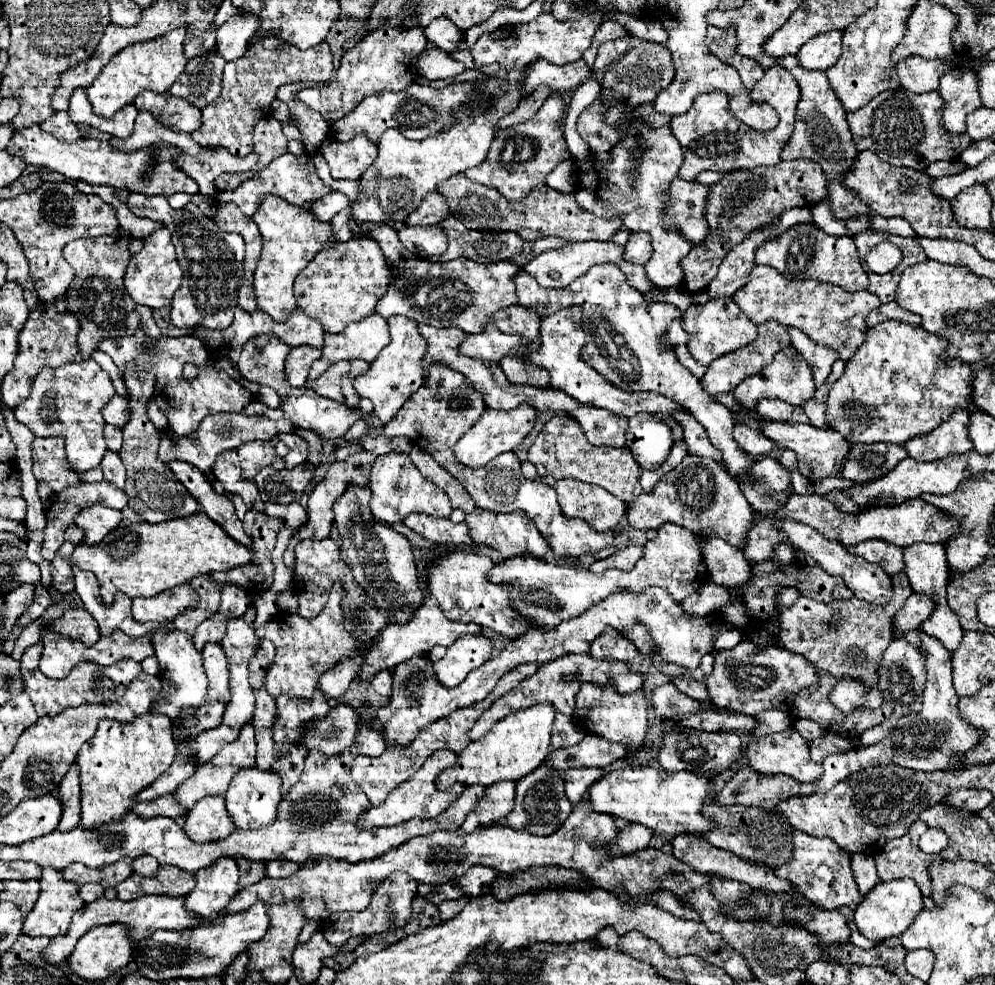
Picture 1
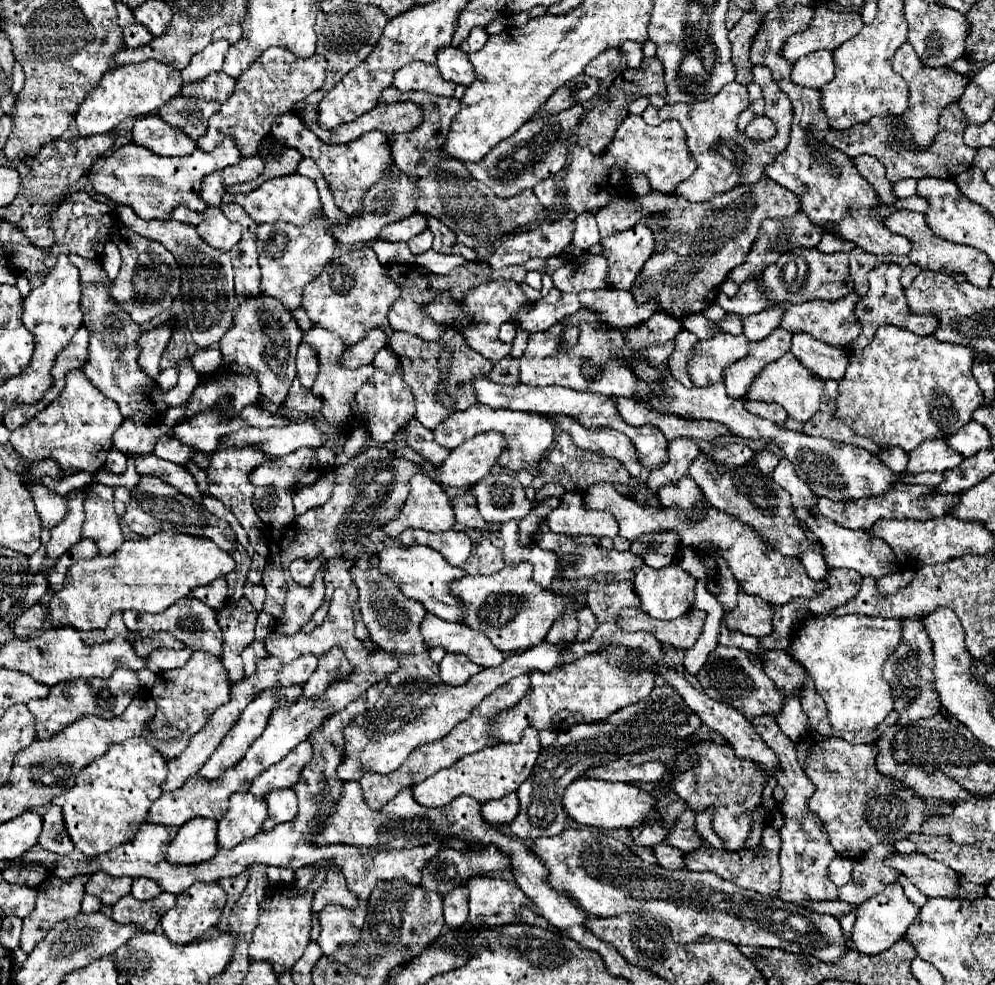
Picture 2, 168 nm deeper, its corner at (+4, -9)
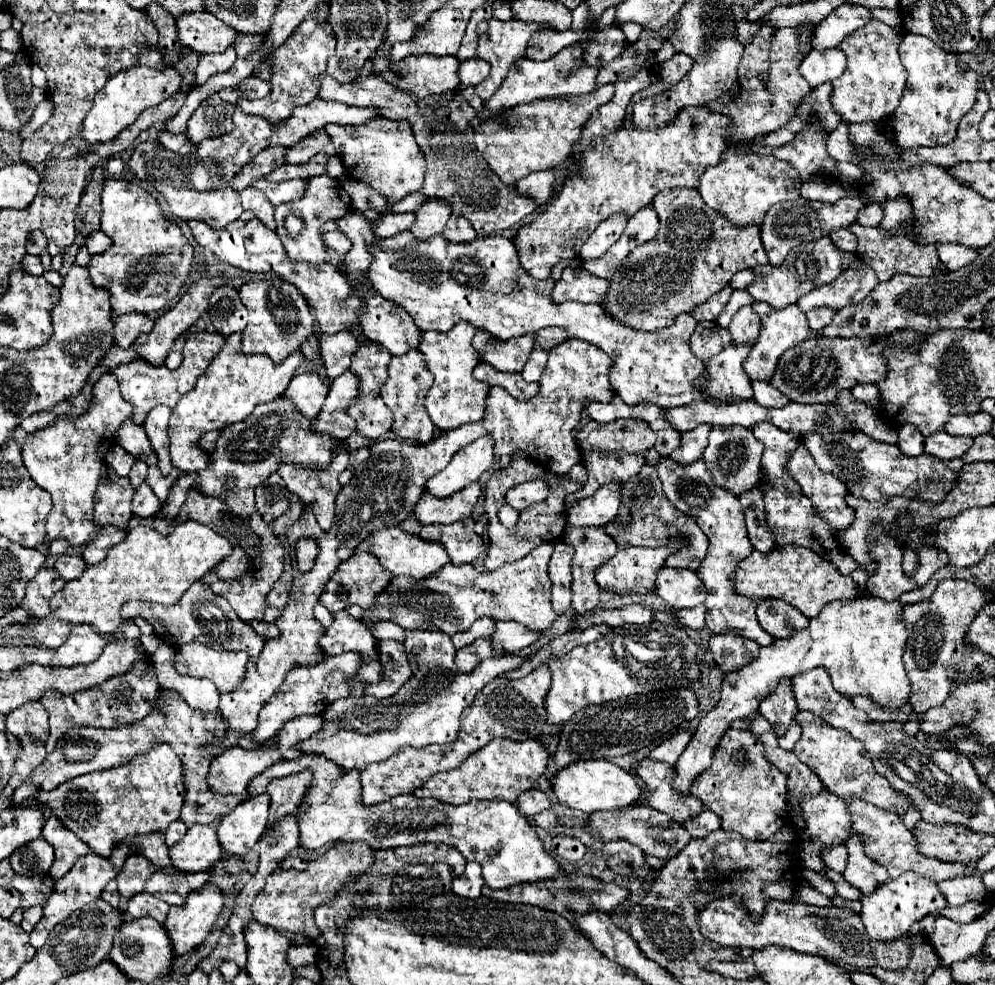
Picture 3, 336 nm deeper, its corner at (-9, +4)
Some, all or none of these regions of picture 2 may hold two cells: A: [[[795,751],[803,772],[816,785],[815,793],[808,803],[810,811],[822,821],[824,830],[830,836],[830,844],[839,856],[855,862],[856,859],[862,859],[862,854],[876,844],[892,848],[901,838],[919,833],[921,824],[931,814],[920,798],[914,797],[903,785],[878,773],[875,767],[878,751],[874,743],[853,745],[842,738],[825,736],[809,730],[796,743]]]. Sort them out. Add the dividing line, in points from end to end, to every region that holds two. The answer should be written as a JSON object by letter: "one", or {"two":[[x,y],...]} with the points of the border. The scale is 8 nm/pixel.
{"A":"one"}

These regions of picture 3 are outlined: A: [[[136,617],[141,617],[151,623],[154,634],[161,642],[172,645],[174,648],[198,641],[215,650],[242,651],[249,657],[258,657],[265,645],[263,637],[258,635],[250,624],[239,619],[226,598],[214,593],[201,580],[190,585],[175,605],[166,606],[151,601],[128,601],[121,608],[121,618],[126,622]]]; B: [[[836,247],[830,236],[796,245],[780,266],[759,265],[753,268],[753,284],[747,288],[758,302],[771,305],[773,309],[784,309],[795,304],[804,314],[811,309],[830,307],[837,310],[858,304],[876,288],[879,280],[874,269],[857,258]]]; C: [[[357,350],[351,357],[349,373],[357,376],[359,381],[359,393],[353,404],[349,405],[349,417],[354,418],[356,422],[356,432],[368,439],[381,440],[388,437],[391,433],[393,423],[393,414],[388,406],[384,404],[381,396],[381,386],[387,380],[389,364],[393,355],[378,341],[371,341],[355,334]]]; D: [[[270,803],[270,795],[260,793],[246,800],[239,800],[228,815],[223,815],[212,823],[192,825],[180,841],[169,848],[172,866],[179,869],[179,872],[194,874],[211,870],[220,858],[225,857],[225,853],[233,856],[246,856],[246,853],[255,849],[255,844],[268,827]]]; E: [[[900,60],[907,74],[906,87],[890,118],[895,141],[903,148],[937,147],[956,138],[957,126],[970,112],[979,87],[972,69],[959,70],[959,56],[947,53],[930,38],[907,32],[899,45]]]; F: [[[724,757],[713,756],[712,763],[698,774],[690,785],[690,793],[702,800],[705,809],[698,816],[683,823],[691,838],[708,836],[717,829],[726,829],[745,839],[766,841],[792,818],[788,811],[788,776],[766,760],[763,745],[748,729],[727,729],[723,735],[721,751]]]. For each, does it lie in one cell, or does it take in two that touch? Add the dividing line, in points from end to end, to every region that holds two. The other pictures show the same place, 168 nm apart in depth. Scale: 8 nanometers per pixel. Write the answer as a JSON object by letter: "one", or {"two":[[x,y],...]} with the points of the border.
{"A":"one","B":{"two":[[857,258],[830,282],[810,290],[795,304]]},"C":"one","D":{"two":[[221,818],[216,830],[216,836],[224,853]]},"E":"one","F":{"two":[[705,808],[708,808],[715,814],[720,820],[721,827]]}}

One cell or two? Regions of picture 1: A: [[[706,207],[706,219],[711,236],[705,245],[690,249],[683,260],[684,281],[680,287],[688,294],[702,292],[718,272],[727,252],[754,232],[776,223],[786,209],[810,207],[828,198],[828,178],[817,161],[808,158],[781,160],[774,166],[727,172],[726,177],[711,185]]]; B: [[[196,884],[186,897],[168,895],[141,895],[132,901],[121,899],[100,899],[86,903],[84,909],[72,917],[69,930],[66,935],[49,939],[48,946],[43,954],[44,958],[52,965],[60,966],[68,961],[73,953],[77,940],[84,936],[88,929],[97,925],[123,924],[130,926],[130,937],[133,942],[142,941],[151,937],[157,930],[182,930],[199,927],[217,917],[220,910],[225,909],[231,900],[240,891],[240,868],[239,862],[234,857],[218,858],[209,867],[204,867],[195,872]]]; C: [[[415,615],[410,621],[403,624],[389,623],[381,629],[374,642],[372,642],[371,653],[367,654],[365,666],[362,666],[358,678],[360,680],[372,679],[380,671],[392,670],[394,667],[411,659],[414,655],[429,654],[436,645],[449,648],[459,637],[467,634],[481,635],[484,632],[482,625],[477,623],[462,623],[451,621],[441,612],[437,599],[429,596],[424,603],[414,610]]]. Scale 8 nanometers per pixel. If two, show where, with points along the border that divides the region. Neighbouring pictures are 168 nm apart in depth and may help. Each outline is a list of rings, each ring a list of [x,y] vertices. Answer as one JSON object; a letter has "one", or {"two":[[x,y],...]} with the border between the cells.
{"A":"one","B":{"two":[[186,897],[185,905],[190,910],[201,916],[212,918]]},"C":"one"}

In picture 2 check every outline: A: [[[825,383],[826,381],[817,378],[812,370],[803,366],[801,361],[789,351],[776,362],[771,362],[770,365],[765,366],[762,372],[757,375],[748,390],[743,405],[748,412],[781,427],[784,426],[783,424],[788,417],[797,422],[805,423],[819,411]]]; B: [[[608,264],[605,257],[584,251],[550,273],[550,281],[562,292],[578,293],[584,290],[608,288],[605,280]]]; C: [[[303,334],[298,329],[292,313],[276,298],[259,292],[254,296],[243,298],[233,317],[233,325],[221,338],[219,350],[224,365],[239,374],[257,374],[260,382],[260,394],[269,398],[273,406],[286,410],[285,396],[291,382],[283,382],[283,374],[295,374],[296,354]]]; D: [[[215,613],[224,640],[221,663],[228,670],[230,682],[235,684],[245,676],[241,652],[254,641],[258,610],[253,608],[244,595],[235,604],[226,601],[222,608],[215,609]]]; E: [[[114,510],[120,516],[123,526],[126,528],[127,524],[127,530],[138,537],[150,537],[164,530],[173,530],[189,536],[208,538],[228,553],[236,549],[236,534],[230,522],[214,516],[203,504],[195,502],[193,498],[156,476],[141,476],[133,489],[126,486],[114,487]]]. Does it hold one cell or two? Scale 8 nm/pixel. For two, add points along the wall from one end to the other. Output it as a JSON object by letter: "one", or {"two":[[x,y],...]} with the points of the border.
{"A":{"two":[[746,399],[754,398],[760,401],[776,402],[788,416]]},"B":"one","C":"one","D":"one","E":{"two":[[131,489],[131,500],[121,518]]}}

